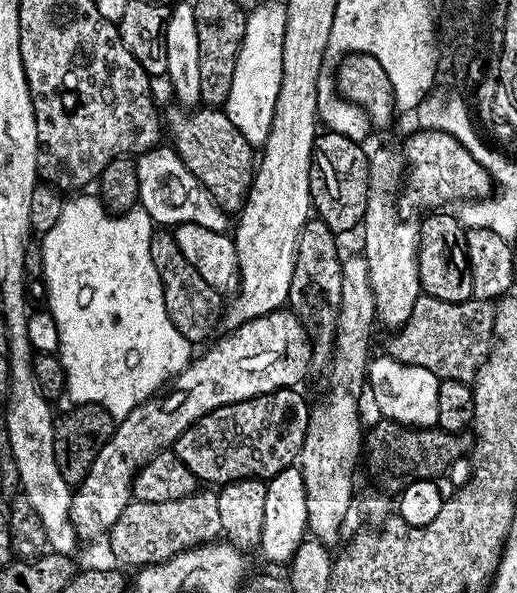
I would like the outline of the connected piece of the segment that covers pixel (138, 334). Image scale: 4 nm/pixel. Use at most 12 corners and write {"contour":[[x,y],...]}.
{"contour":[[65,200],[43,234],[73,406],[130,415],[193,360],[152,216]]}

